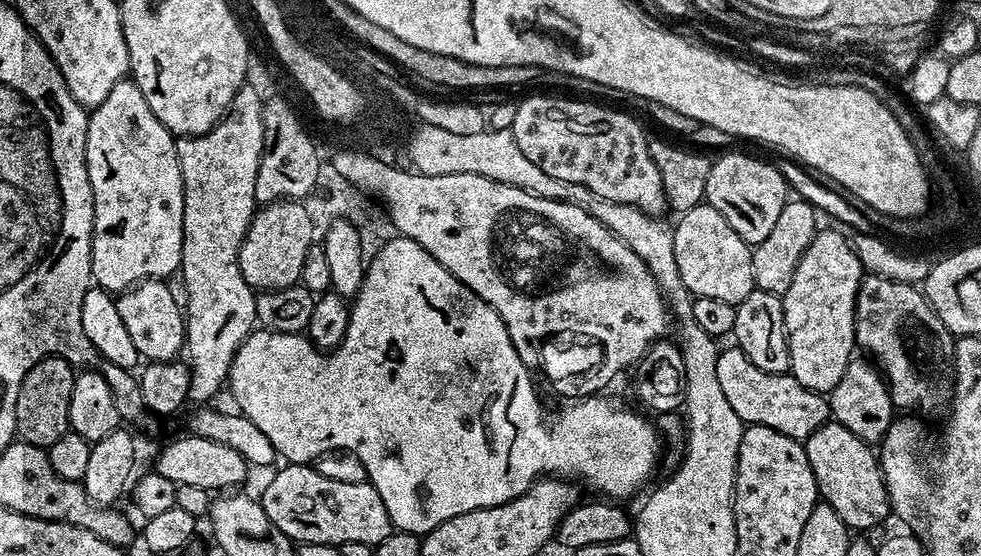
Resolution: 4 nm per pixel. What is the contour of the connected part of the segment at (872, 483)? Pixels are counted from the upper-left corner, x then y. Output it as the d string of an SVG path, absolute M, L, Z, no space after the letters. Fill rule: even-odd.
M829 422L818 430L814 430L814 434L810 434L807 440L803 441L803 445L806 450L806 458L810 462L810 470L814 470L819 499L832 507L834 514L838 514L838 518L842 518L842 522L849 530L879 528L885 523L884 519L889 519L890 509L884 475L880 469L877 453L869 441L858 438L858 434L850 434L850 430L846 430L846 426Z

